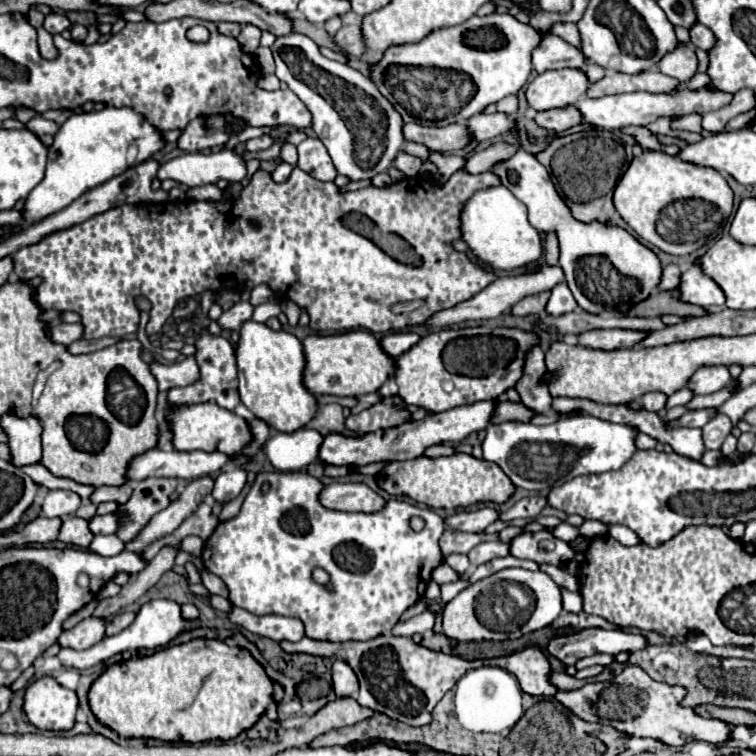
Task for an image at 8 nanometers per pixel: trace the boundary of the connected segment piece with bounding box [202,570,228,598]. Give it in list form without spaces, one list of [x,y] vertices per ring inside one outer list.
[[[202,572],[202,582],[204,582],[204,586],[212,592],[212,594],[218,594],[218,596],[224,596],[224,598],[228,598],[228,588],[226,588],[226,584],[222,582],[222,578],[218,578],[218,576],[214,576],[214,574],[210,574],[210,572]]]

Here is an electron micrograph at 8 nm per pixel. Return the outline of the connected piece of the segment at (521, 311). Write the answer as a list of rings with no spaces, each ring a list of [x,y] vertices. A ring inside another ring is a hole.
[[[548,290],[546,292],[540,292],[540,294],[534,294],[534,296],[528,296],[528,298],[522,298],[520,302],[516,302],[516,306],[512,306],[512,314],[514,316],[528,316],[528,314],[542,314],[544,312],[544,306],[548,302]]]

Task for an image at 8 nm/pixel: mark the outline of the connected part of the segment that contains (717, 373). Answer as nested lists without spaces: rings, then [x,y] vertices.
[[[702,366],[692,374],[688,388],[694,394],[712,394],[728,384],[732,384],[732,376],[726,366]]]

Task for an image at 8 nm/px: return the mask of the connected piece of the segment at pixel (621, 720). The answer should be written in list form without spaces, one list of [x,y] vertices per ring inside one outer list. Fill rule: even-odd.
[[[628,664],[622,670],[622,674],[618,674],[612,682],[586,684],[578,690],[558,692],[554,698],[562,702],[568,710],[572,710],[576,716],[588,722],[600,722],[604,726],[610,724],[630,736],[656,738],[668,746],[684,746],[694,740],[704,740],[710,744],[728,742],[732,726],[722,720],[698,716],[694,708],[682,706],[684,696],[686,696],[684,686],[670,686],[666,682],[656,682],[640,666]]]

